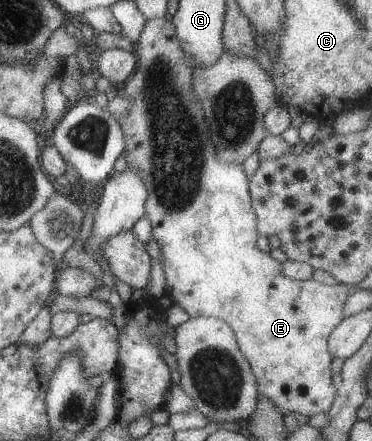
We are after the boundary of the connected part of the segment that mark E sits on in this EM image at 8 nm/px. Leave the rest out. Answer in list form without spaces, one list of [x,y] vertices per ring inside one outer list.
[[[165,17],[146,19],[135,44],[133,44],[133,53],[136,58],[134,71],[126,78],[119,90],[119,94],[127,97],[132,104],[129,107],[128,114],[118,120],[122,128],[124,138],[123,156],[127,167],[135,169],[142,178],[148,195],[144,202],[144,214],[151,223],[151,236],[159,245],[160,262],[163,276],[165,278],[164,290],[167,290],[167,296],[181,310],[184,310],[189,317],[203,315],[206,317],[215,317],[226,323],[234,332],[237,346],[241,354],[250,364],[251,372],[256,380],[257,392],[259,395],[269,399],[279,410],[282,416],[285,413],[299,413],[301,416],[309,418],[317,413],[326,413],[333,402],[336,388],[331,385],[331,370],[329,363],[333,359],[328,351],[326,343],[327,337],[335,325],[338,325],[343,318],[341,309],[343,304],[351,294],[356,291],[355,285],[346,285],[343,283],[333,283],[325,285],[309,278],[304,281],[298,281],[287,278],[281,270],[280,263],[273,259],[269,253],[263,252],[256,247],[256,216],[254,208],[250,203],[250,194],[248,189],[248,178],[243,172],[242,165],[233,163],[223,163],[216,158],[214,144],[209,140],[208,126],[204,119],[200,103],[195,100],[192,85],[193,64],[183,54],[179,39],[176,37],[172,22]]]

